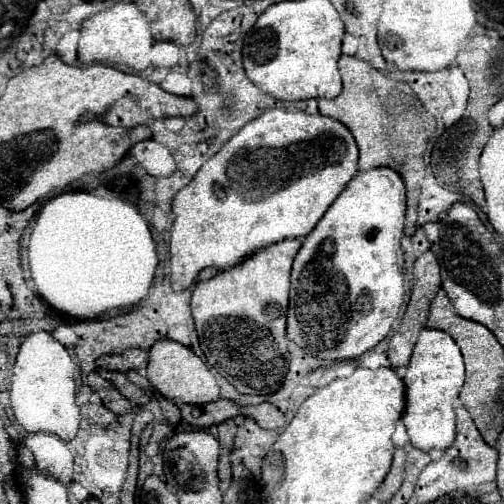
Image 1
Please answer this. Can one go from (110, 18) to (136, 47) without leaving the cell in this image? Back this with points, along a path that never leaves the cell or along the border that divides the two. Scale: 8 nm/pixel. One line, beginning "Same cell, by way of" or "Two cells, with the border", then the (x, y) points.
Same cell, by way of (131, 50)

